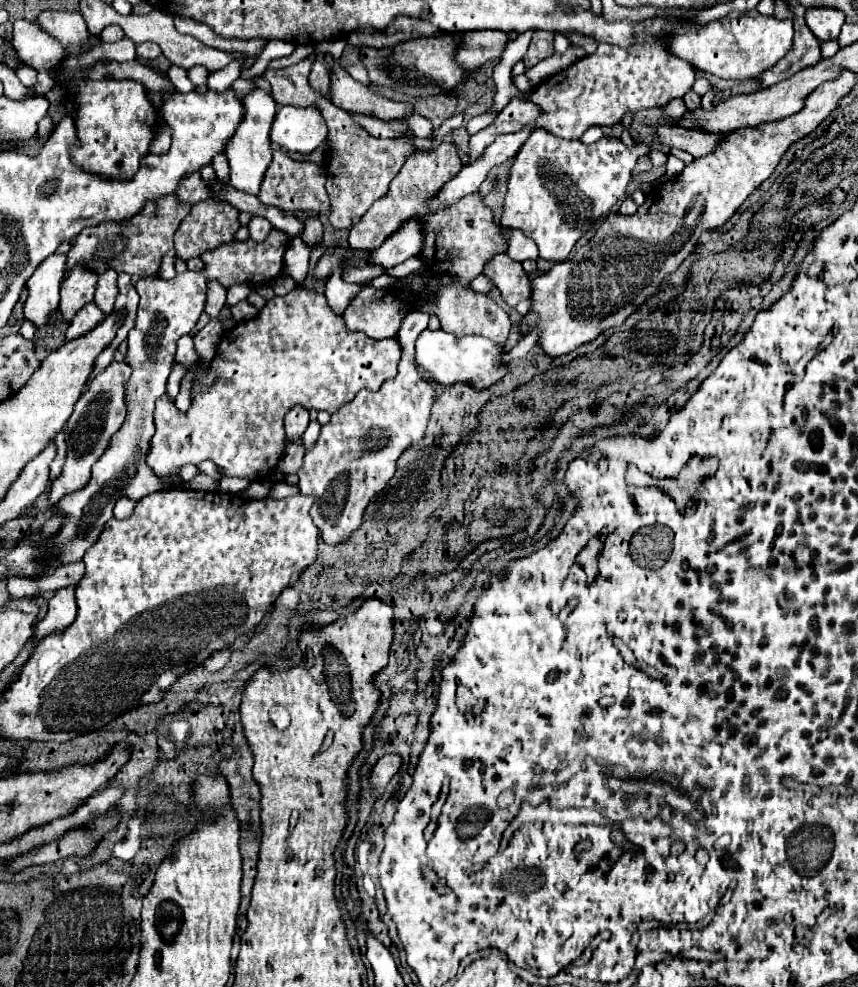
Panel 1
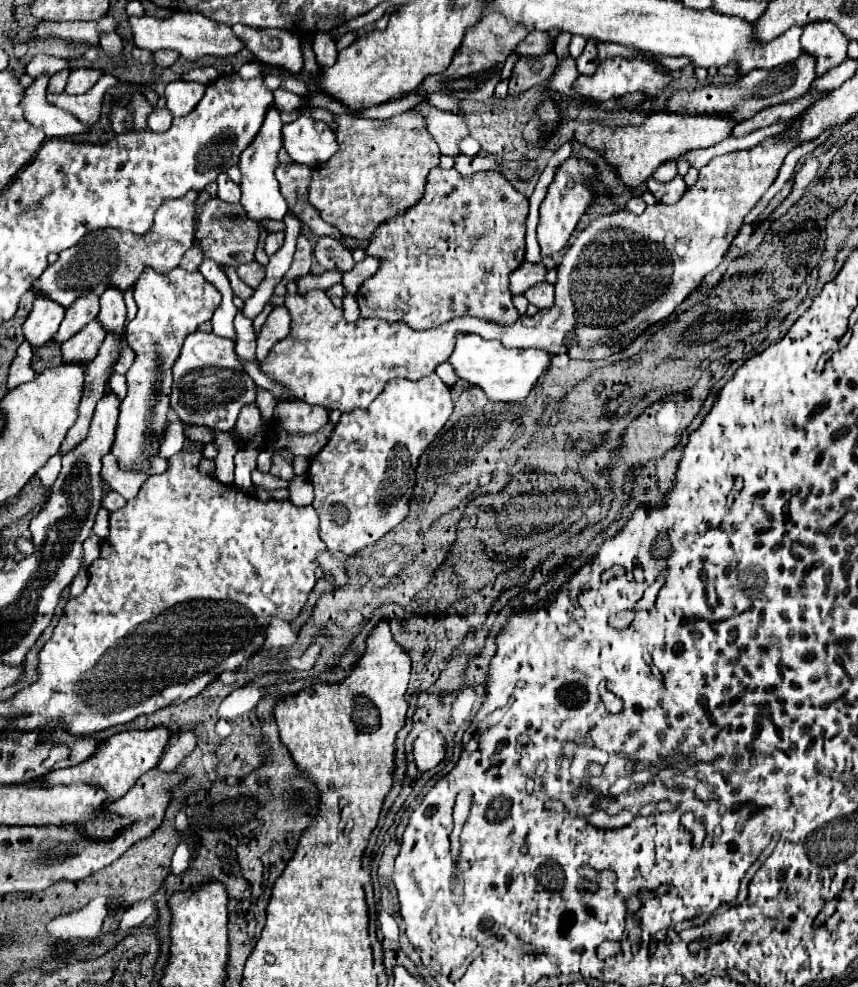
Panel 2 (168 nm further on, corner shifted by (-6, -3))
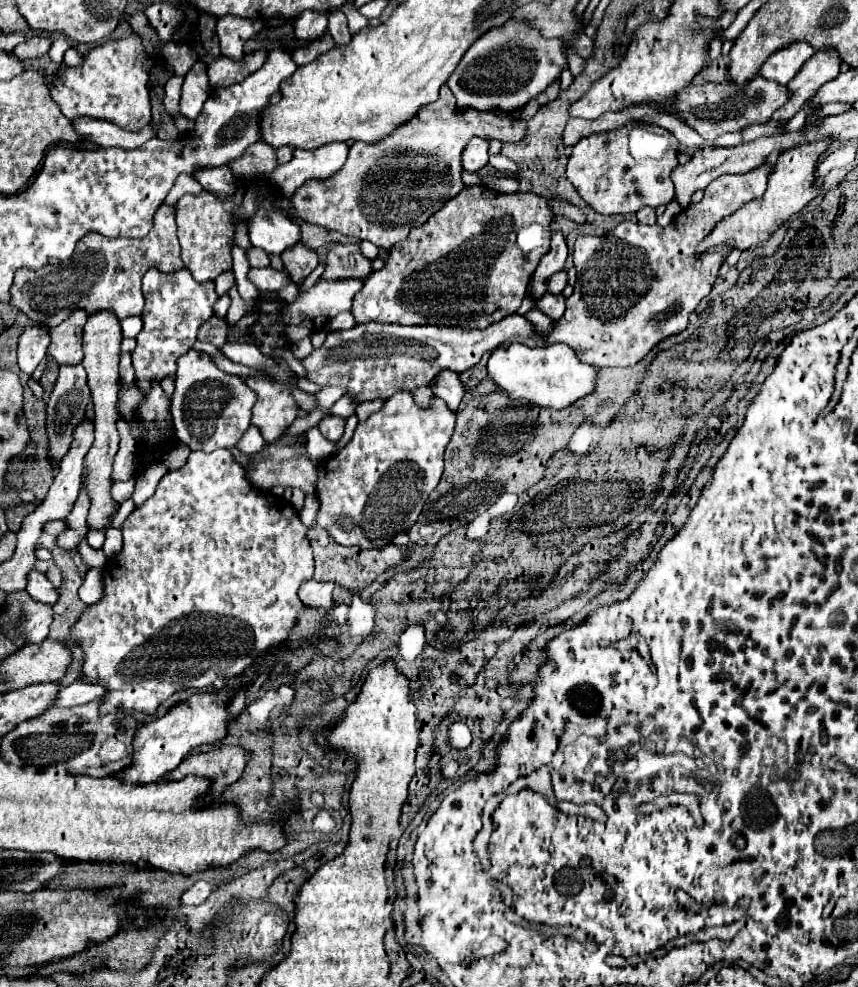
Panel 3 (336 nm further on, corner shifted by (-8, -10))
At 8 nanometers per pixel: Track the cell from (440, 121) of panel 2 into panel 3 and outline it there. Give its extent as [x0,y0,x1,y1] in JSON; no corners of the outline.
[462,136,488,172]

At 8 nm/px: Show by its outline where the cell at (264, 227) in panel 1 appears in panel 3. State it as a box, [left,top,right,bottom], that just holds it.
[282,244,318,284]

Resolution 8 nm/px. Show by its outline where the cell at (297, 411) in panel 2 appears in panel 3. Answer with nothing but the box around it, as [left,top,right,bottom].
[318,416,344,442]

